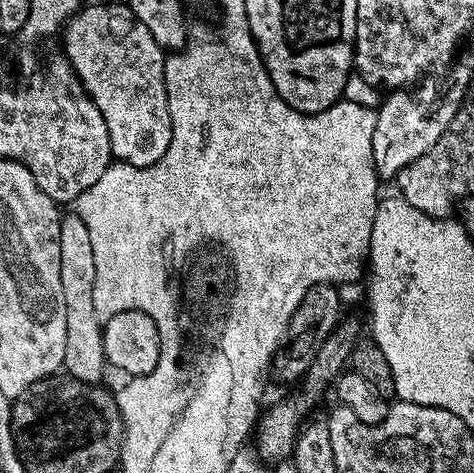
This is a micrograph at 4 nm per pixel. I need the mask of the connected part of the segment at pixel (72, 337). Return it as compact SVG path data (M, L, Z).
M74 212L59 219L61 224L61 289L65 296L65 360L62 369L82 382L102 383L103 370L108 369L103 347L101 311L93 305L93 284L97 284L97 264L93 256L93 240L85 229L85 220Z

